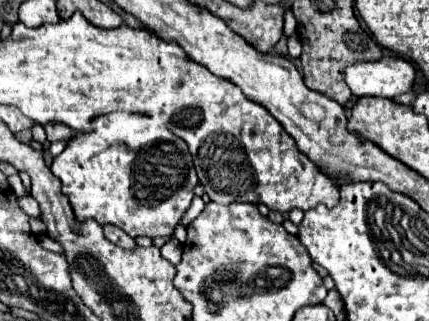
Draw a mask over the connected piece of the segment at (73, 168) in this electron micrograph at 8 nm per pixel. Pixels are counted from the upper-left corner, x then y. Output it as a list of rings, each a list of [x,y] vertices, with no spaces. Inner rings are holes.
[[[120,112],[120,132],[78,132],[68,142],[66,150],[54,158],[50,170],[62,182],[62,192],[64,196],[68,196],[76,220],[94,218],[100,226],[114,224],[132,238],[172,236],[180,216],[188,210],[194,198],[194,186],[198,184],[196,170],[192,166],[192,156],[184,140],[174,136],[166,126],[154,124],[148,116],[128,112]]]

